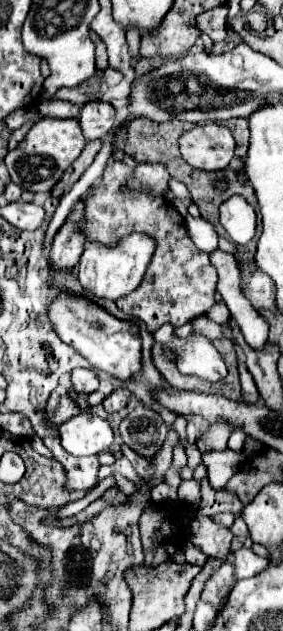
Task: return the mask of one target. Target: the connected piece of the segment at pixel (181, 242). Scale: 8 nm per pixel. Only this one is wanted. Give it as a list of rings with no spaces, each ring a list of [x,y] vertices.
[[[113,162],[103,172],[103,178],[87,194],[85,220],[81,230],[87,240],[99,240],[105,246],[115,246],[117,242],[131,232],[145,232],[157,240],[157,250],[145,272],[143,282],[125,298],[119,300],[119,308],[127,314],[145,322],[149,332],[155,332],[163,324],[183,326],[197,316],[209,312],[215,304],[215,284],[217,270],[209,262],[209,254],[197,250],[189,240],[185,220],[165,198],[155,198],[147,194],[121,194],[123,182],[131,176],[133,168],[123,162]]]

